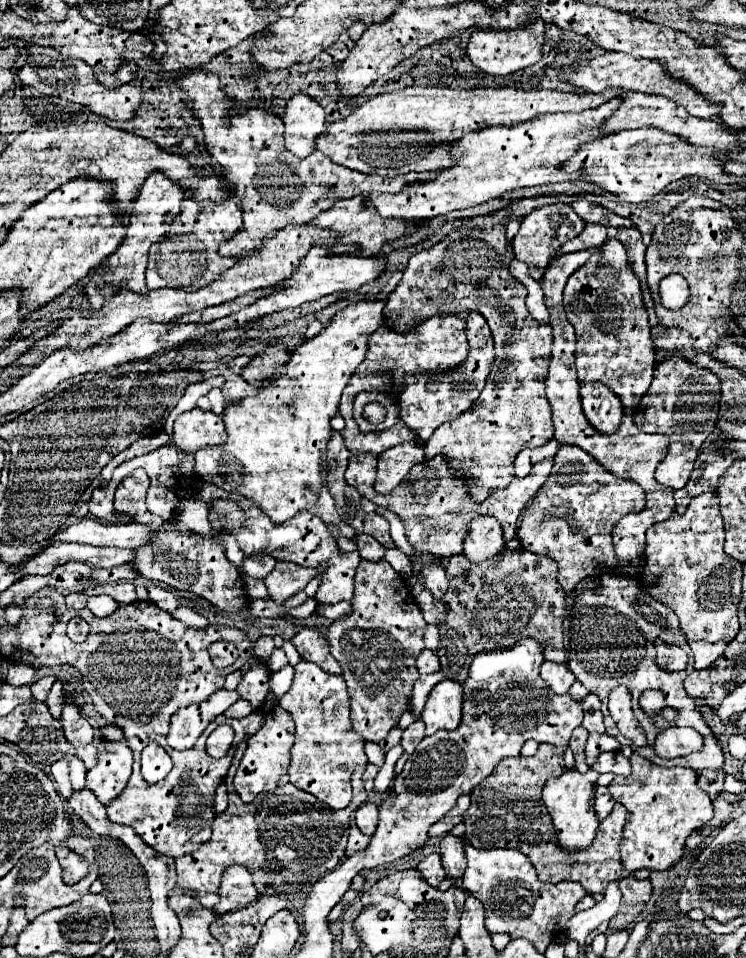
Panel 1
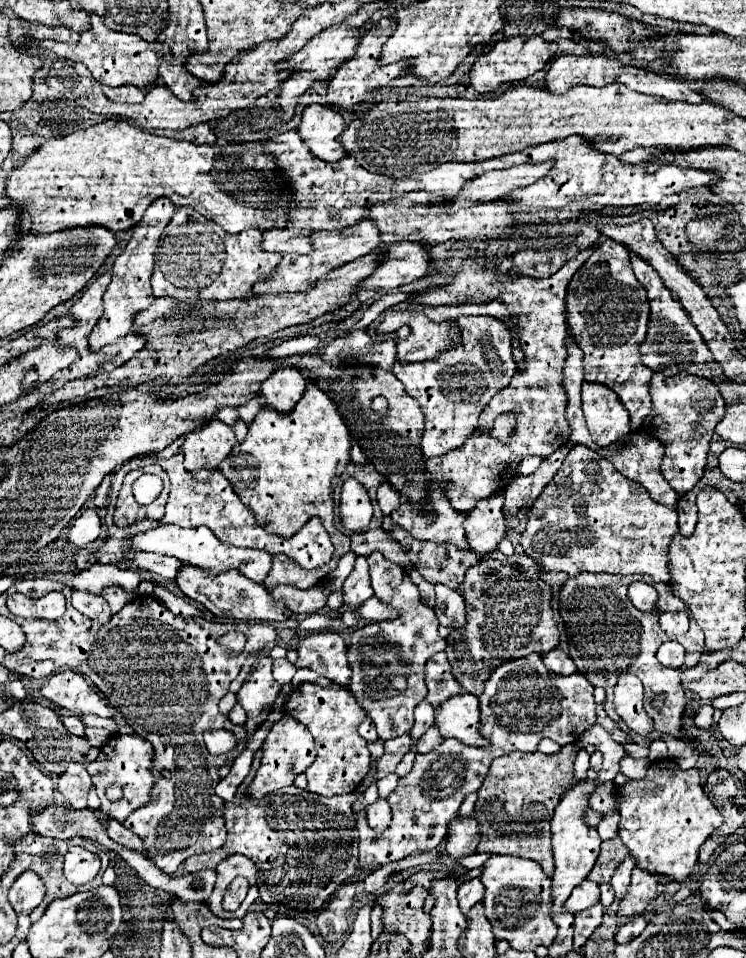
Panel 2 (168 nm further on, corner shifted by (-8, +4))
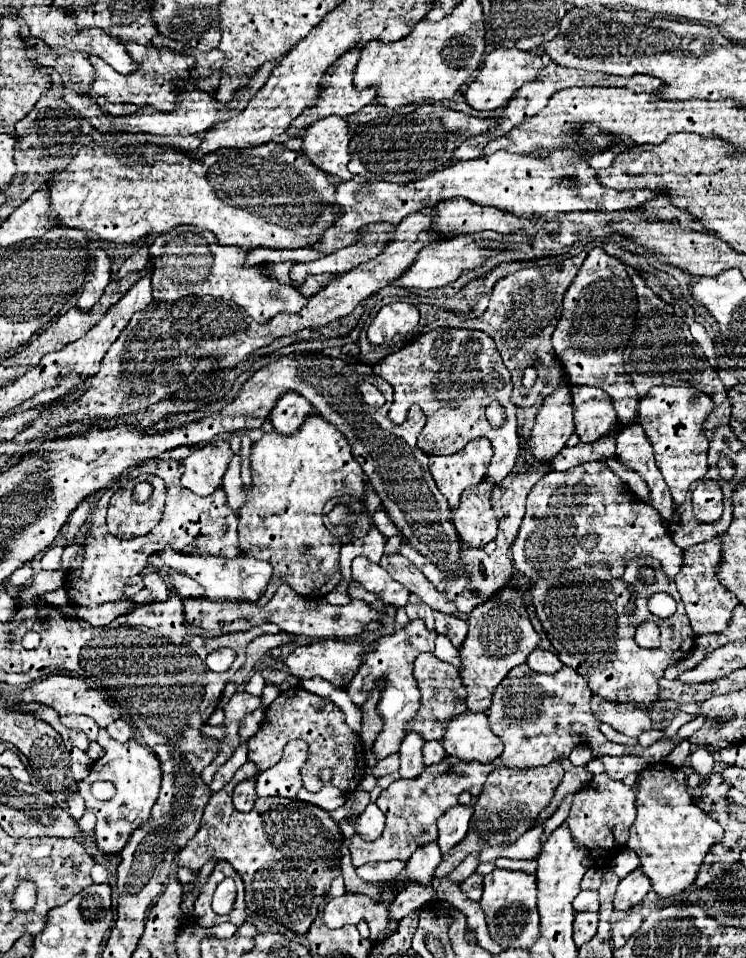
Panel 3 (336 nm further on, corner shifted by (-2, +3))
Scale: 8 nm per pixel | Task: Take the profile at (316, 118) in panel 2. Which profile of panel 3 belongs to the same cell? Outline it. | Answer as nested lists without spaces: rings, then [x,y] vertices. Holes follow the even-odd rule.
[[[331,115],[315,121],[303,131],[303,153],[307,159],[323,169],[325,173],[337,175],[343,181],[349,179],[347,163],[349,163],[349,129],[343,117]]]

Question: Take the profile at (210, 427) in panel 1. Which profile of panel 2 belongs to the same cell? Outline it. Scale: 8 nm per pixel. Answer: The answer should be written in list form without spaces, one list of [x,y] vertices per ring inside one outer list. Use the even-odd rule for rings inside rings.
[[[219,420],[207,422],[201,430],[185,436],[185,470],[215,470],[237,444],[233,428]]]

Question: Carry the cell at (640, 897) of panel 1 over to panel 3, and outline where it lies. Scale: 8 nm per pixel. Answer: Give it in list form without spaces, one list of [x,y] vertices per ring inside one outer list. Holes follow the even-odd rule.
[[[641,869],[631,871],[631,873],[629,873],[625,879],[621,879],[621,883],[617,885],[615,909],[617,909],[617,911],[627,911],[627,909],[639,905],[649,891],[651,891],[651,881],[649,881],[649,877],[647,877]]]

